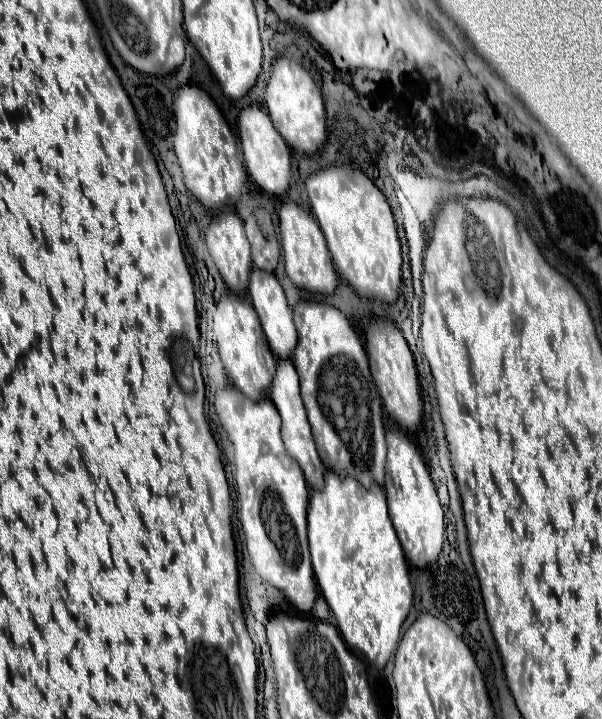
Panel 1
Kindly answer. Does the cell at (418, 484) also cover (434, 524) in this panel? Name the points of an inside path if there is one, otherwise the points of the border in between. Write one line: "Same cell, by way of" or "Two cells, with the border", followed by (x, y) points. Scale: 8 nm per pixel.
Same cell, by way of (426, 502)

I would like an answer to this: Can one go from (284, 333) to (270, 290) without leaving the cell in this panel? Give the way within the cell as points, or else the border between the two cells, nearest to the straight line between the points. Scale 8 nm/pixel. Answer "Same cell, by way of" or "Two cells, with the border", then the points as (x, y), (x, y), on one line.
Same cell, by way of (284, 329), (265, 303)

